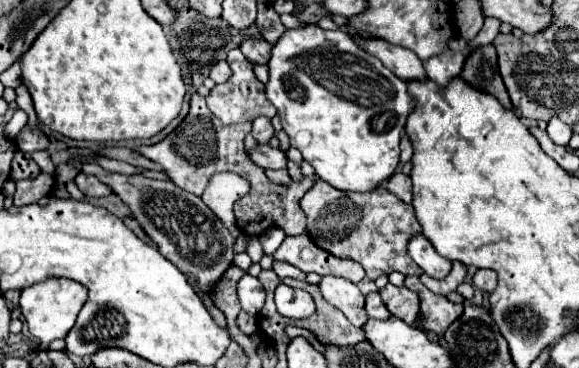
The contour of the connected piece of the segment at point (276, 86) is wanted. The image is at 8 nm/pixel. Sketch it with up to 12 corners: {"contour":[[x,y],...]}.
{"contour":[[287,29],[265,95],[339,191],[399,165],[405,81],[341,29]]}

